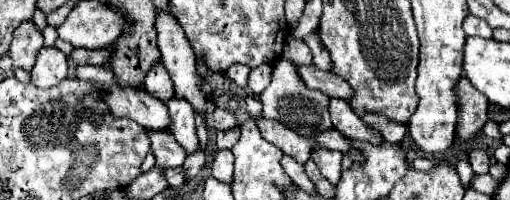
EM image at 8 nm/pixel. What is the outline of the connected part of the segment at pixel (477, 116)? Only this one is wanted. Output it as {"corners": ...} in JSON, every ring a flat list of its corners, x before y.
{"corners":[[460,76,460,84,456,84,458,96,458,126,456,132,462,140,470,140,476,132,482,130,488,120,488,100,484,100,482,92,476,92,472,84,468,84,466,76]]}

